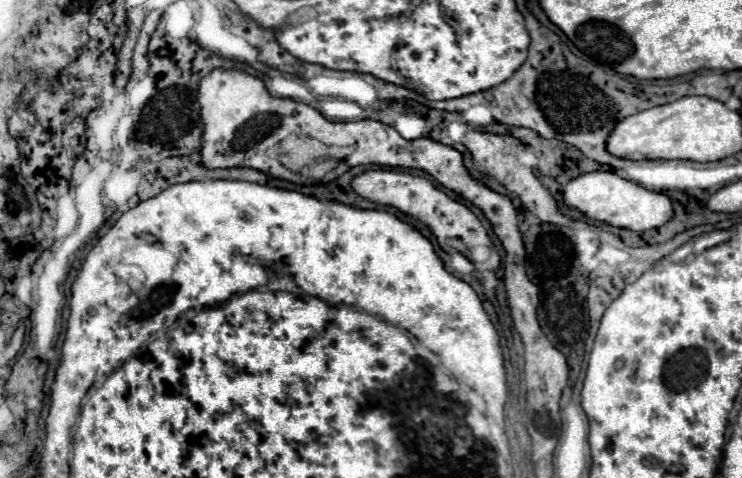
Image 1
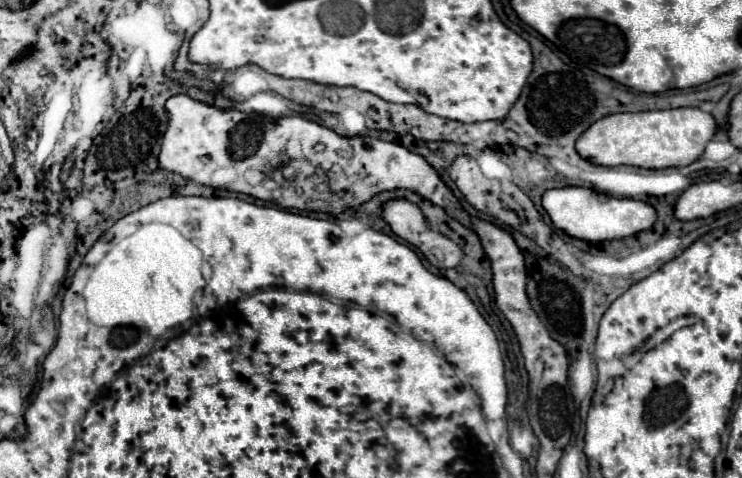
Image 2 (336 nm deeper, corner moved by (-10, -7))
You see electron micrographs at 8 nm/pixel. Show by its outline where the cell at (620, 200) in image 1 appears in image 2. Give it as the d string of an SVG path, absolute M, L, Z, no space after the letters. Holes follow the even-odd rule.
M585 187L549 189L543 193L541 205L557 229L565 231L569 237L583 239L583 241L623 239L623 237L649 229L657 219L655 209L643 201L619 199L619 197L611 197L611 195L585 189Z

